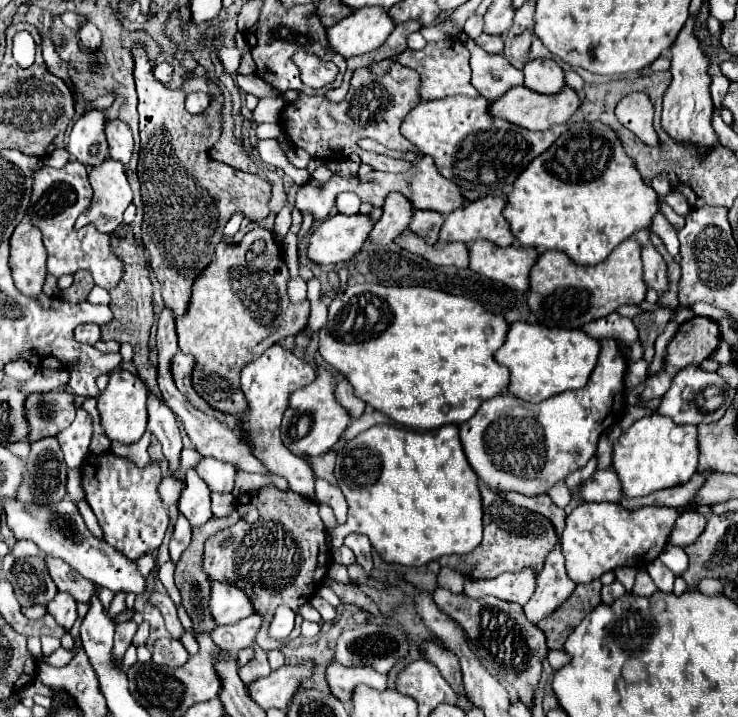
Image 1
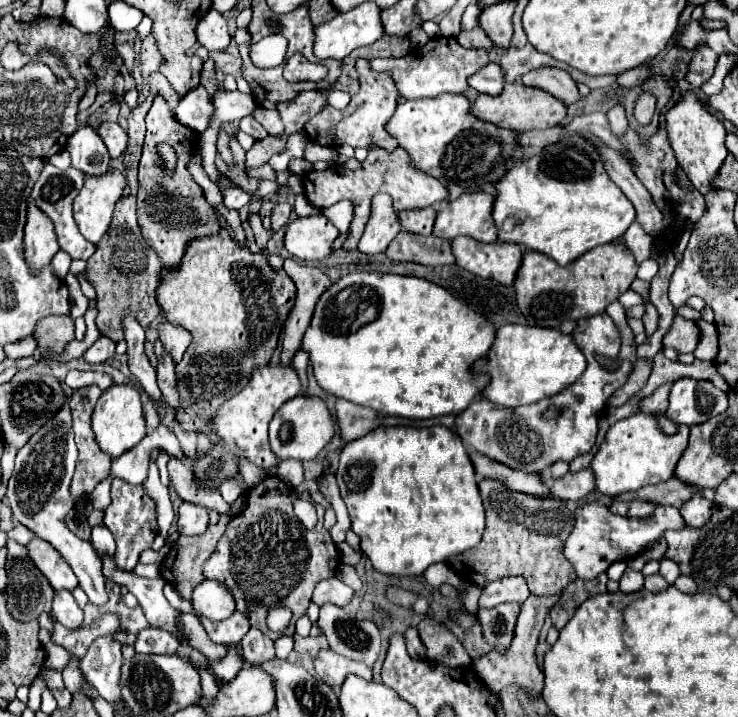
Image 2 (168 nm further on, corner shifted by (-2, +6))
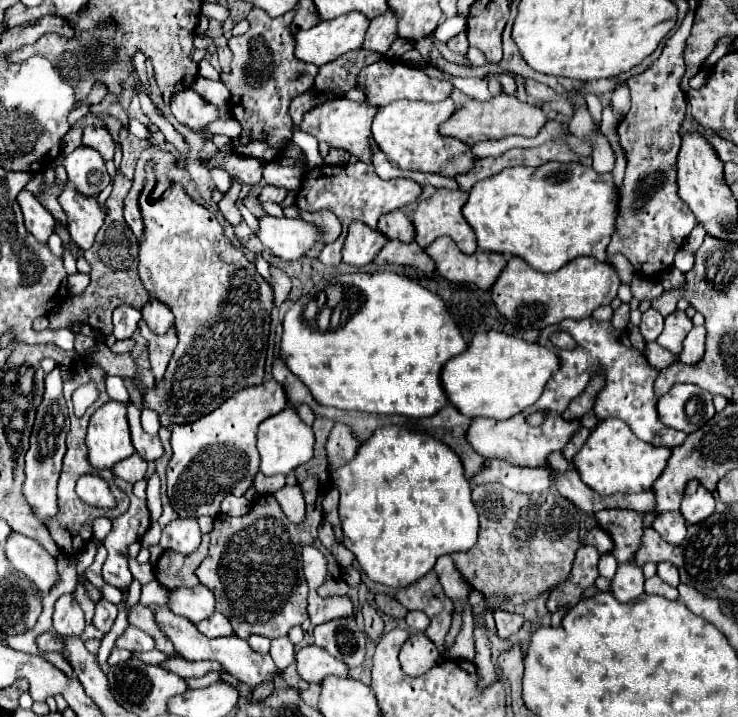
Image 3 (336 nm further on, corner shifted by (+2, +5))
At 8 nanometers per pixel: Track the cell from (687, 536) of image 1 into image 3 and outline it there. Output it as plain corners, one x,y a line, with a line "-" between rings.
698,480
688,482
684,500
682,500
682,508
680,508
686,522
696,524
696,522
708,518
714,512
714,506
716,506
714,496

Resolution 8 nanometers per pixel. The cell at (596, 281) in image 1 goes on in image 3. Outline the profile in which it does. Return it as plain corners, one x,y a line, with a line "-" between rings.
518,256
508,258
508,266
492,286
492,300
498,310
514,324
516,330
526,332
530,328
546,328
566,318
582,320
588,318
596,308
610,304
620,288
618,272
610,262
600,262
594,256
580,256
570,260
558,272
544,274
528,268

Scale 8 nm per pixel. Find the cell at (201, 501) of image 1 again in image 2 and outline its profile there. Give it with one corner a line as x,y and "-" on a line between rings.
182,503
178,509
178,533
180,535
202,535
208,527
208,511
200,505

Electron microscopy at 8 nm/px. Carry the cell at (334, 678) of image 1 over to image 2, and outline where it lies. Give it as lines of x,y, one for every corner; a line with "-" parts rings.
320,649
316,659
314,659
314,669
320,675
320,679
324,679
334,691
340,687
340,683
344,683
346,675
354,673
366,681
372,681
372,669
364,663
356,663
352,659
346,659
338,653
334,653
332,649

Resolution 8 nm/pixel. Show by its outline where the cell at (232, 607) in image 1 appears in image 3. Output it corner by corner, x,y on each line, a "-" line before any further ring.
202,584
194,588
182,586
170,592
168,608
172,608
174,614
186,616
190,622
198,624
200,620
212,616
212,612
216,610
216,598
212,596
212,590

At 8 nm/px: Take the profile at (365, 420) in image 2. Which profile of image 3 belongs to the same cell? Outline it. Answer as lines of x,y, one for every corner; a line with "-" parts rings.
334,424
330,438
326,442
330,470
336,470
344,466
348,460
352,460
358,446
360,442
356,440
356,436
352,436
352,428
348,428
346,424

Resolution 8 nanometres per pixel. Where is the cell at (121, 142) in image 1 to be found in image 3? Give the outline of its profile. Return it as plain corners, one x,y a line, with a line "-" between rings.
86,126
84,136
82,136
82,144
98,150
106,162
114,158
116,142
114,142
112,134
108,132
108,128
104,128
104,126

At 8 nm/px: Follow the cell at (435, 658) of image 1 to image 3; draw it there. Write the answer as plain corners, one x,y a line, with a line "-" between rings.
432,570
416,584
398,590
396,598
408,610
422,610
430,618
430,626
424,630
424,634
436,644
436,648
444,648
444,638
450,628
452,602
442,592
436,572

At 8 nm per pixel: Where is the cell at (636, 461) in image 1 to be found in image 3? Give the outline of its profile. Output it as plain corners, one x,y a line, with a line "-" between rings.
618,418
602,420
590,434
588,442
574,456
574,466
582,476
582,482
598,494
638,494
650,490
654,480
664,472
670,458
670,448
654,446
634,436
634,432

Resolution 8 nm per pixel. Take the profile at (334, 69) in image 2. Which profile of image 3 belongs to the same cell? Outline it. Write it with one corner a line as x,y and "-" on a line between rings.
252,8
252,12
248,14
250,30
240,38
230,38
228,42
234,60
232,60
232,72
222,74
222,82
232,94
230,112
242,124
242,134
232,140
232,146
248,148
244,146
248,144
248,140
250,144
258,142
254,150
246,150
244,154
256,156
262,162
274,160
284,150
284,142
290,138
290,128
292,128
288,106
296,94
306,92
314,84
314,78
318,74
318,66
306,64
302,60
298,62
294,56
296,38
290,32
292,20
294,20
294,10
278,18
270,18
264,10

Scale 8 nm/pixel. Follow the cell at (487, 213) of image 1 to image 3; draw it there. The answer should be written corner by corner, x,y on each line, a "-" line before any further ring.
440,188
440,190
436,190
436,194
432,198
418,202
418,208
412,214
412,222
416,226
416,242
420,246
428,246
440,236
450,236
460,246
462,252
466,252
466,254
476,252
476,248
478,248
476,234
472,232
472,226
464,220
464,214
462,214
462,208
464,208
466,200
468,200
466,192

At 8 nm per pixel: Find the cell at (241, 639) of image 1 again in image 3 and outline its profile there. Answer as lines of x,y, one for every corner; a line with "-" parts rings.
214,612
210,618
202,620
198,624
198,630
208,638
220,638
220,636
232,636
232,624
228,624
228,618
220,612

